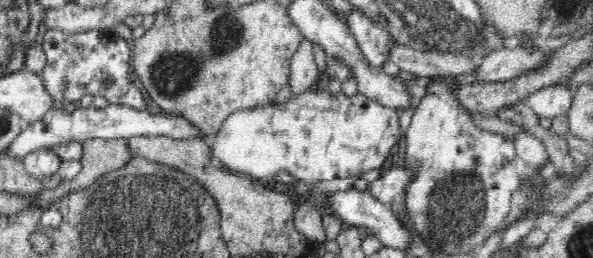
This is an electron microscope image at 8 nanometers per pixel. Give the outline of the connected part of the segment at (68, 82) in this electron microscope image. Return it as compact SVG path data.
M46 29L40 41L47 60L40 73L45 88L58 103L79 103L84 95L104 97L110 104L125 105L137 110L153 109L145 92L134 79L131 70L131 41L126 41L113 31L83 30L82 33L66 33L62 29Z

